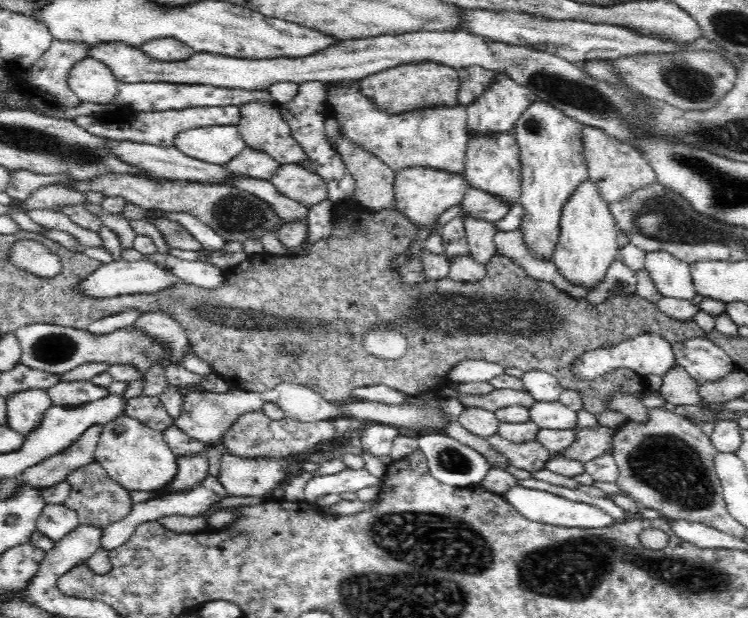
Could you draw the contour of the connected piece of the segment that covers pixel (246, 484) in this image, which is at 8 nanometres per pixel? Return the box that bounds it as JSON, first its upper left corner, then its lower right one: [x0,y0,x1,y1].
[217,452,319,496]

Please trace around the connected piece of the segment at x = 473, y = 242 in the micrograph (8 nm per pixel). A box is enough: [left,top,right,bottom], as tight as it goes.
[462,214,499,266]

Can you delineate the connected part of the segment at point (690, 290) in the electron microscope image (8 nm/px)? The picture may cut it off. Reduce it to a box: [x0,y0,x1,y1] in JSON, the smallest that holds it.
[644,250,697,300]

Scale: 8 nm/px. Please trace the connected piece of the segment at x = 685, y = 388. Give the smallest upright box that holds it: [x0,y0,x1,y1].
[659,362,717,415]

